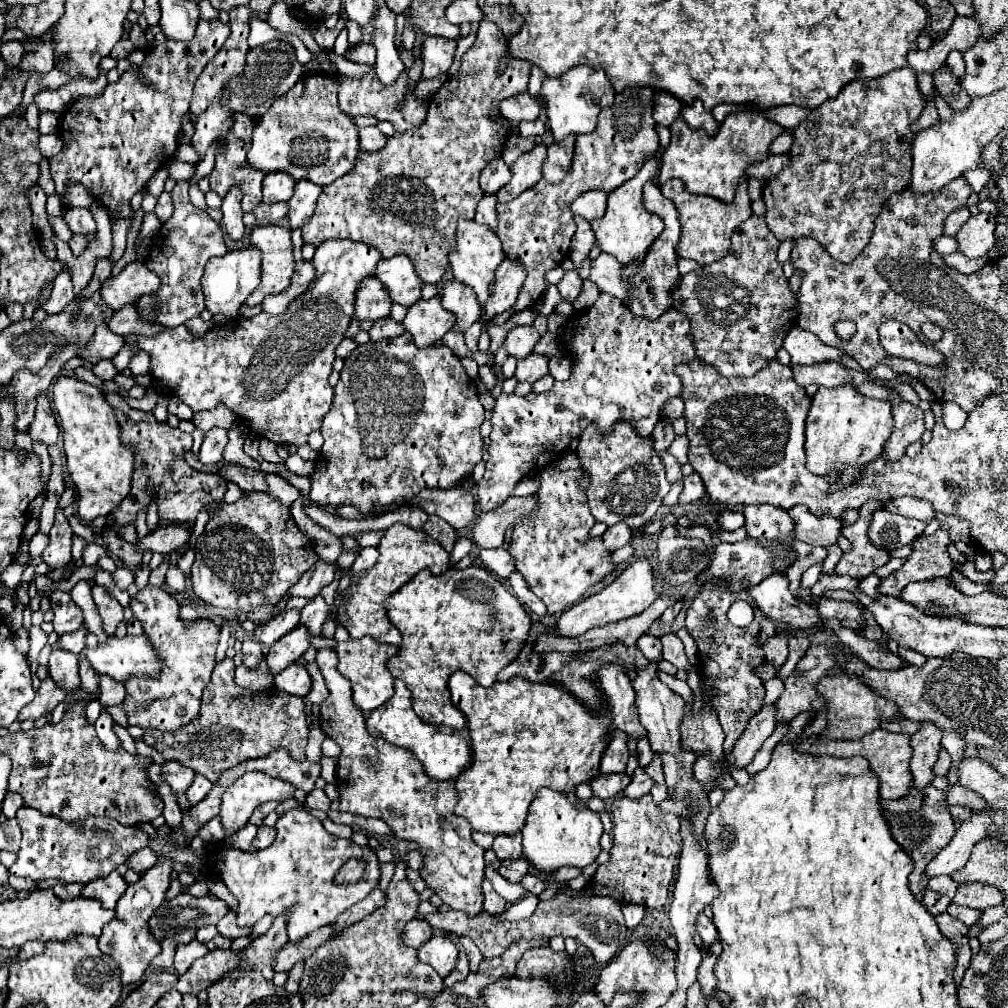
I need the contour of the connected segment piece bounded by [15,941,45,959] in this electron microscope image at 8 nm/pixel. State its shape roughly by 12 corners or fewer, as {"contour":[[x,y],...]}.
{"contour":[[29,941],[21,947],[15,959],[25,959],[41,953],[45,945]]}

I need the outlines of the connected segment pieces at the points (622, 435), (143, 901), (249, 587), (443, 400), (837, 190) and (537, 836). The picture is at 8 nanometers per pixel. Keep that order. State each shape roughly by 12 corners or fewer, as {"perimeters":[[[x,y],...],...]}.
{"perimeters":[[[627,421],[581,431],[597,521],[635,531],[671,485],[653,435]],[[171,859],[127,887],[99,949],[137,983],[161,949],[149,919],[165,899]],[[267,493],[217,507],[195,541],[201,601],[275,605],[317,559]],[[405,331],[347,359],[315,503],[407,501],[481,461],[485,409]],[[905,67],[793,131],[761,199],[779,241],[853,261],[909,187],[925,107]],[[539,789],[521,829],[539,871],[587,867],[599,813]]]}

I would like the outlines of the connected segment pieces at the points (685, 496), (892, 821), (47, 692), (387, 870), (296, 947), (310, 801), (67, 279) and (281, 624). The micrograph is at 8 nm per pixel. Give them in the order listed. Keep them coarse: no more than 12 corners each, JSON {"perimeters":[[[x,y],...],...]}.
{"perimeters":[[[697,473],[683,477],[679,501],[693,503],[705,497]],[[925,789],[921,811],[883,811],[893,839],[913,859],[919,901],[925,867],[955,835],[943,791]],[[51,677],[41,681],[31,705],[19,713],[17,721],[35,721],[53,713],[67,693],[53,685]],[[379,863],[381,879],[379,889],[385,891],[393,879],[395,863]],[[325,925],[297,943],[285,943],[273,971],[289,971],[335,935]],[[313,789],[305,799],[307,809],[329,811],[329,797]],[[71,274],[55,278],[51,297],[43,309],[61,313],[74,298]],[[287,609],[253,631],[271,647],[299,623],[301,609]]]}

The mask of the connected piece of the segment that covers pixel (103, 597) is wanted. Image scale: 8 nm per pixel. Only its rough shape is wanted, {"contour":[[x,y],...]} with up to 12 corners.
{"contour":[[105,587],[91,589],[103,631],[113,635],[123,607]]}

